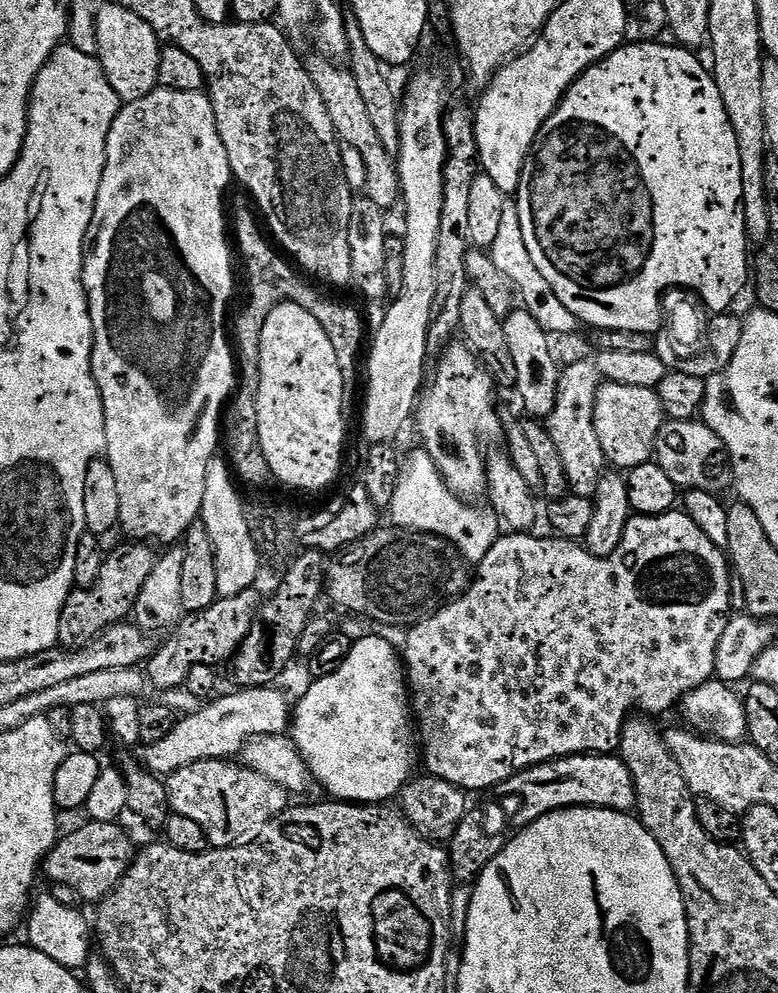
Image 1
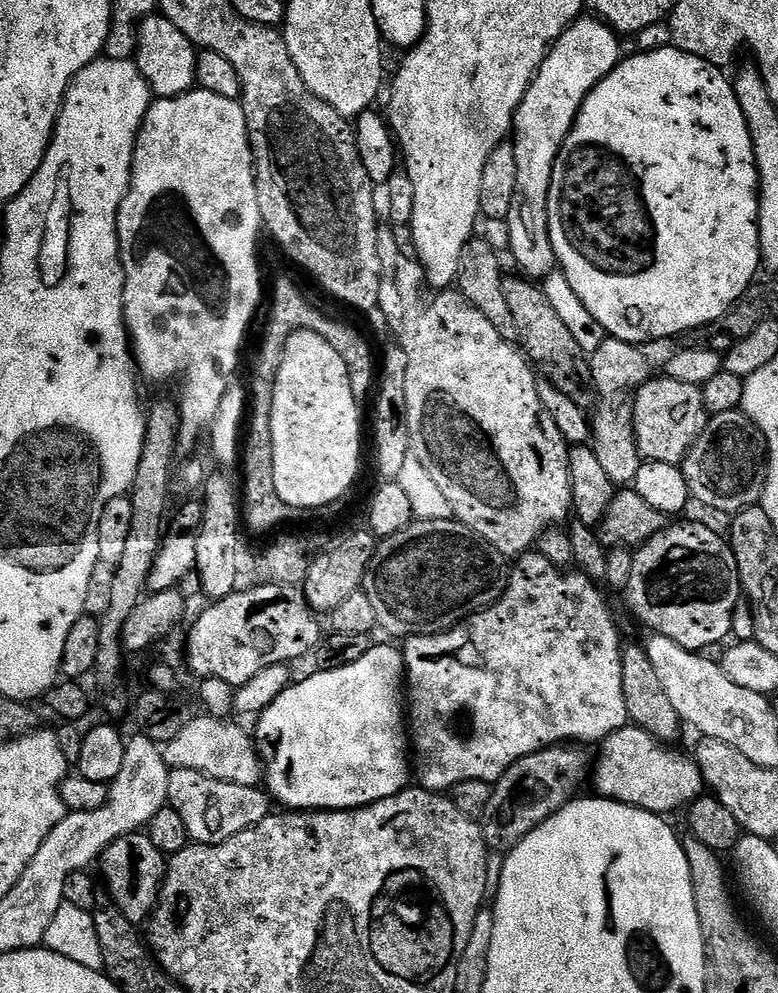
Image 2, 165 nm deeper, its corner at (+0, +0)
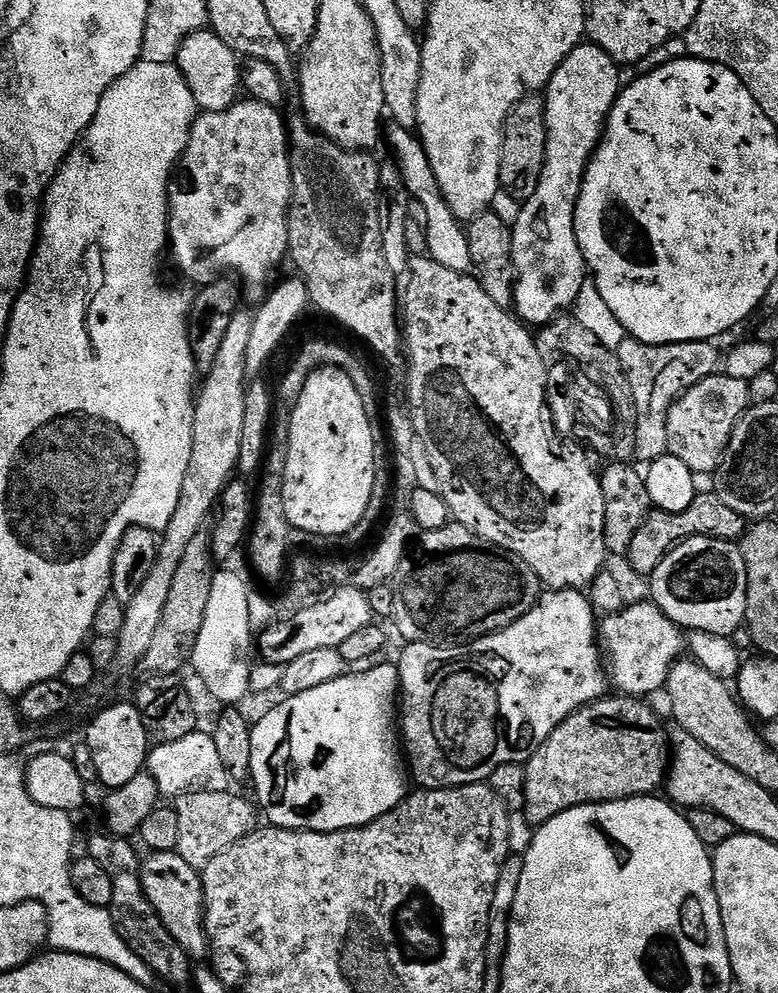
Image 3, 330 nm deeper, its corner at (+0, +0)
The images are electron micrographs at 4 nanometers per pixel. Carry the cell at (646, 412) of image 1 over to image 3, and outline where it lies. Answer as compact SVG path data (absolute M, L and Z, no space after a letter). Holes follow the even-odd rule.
M723 374L708 376L698 382L698 386L688 388L672 403L666 422L668 452L682 458L682 462L686 462L686 466L690 466L694 473L715 473L732 442L737 422L744 417L751 404L752 395L747 380Z

